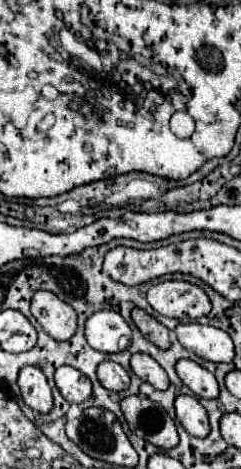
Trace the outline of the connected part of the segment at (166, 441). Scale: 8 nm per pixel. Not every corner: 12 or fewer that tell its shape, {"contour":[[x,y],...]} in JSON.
{"contour":[[132,395],[120,405],[140,439],[178,445],[176,423],[160,403]]}

